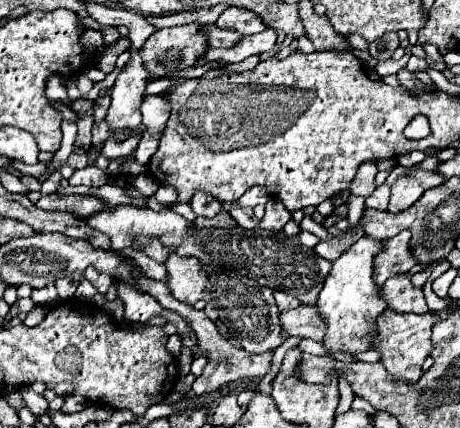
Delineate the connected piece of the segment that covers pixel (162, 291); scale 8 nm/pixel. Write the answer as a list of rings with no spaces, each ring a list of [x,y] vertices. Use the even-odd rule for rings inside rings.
[[[137,270],[135,274],[137,274],[137,278],[139,278],[139,286],[137,286],[137,288],[139,288],[141,292],[151,294],[151,296],[153,296],[163,308],[173,310],[173,312],[177,312],[179,316],[183,316],[183,318],[193,326],[193,332],[195,332],[197,338],[199,338],[201,348],[207,352],[206,358],[209,361],[207,362],[201,376],[197,378],[197,382],[193,384],[193,388],[191,388],[189,394],[211,392],[211,390],[217,390],[219,386],[223,386],[223,384],[227,384],[227,382],[231,382],[231,380],[239,380],[239,378],[261,378],[261,376],[265,376],[265,374],[271,370],[273,352],[251,354],[251,352],[247,352],[247,350],[243,350],[243,348],[235,348],[229,340],[225,340],[225,338],[219,334],[217,326],[215,326],[215,324],[203,314],[203,310],[195,310],[193,306],[189,306],[189,304],[179,302],[177,298],[173,298],[165,282],[161,282],[161,280],[155,280],[155,282],[153,282],[153,280],[149,280],[141,270]]]

